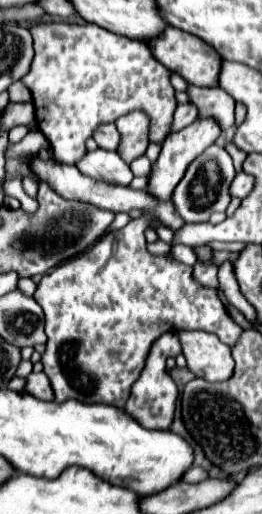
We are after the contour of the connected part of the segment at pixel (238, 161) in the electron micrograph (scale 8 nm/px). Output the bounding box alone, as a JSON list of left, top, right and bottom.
[226,142,246,172]

